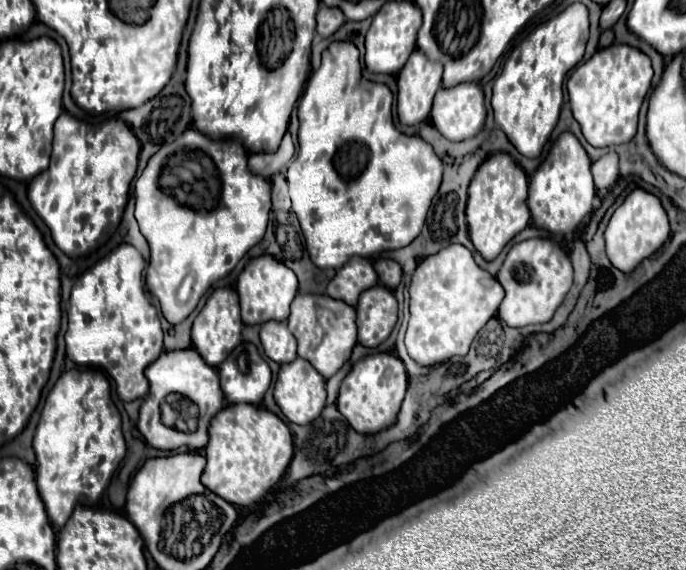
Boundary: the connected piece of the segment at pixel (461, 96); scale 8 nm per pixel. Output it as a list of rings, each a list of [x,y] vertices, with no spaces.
[[[474,82],[440,88],[434,96],[430,120],[448,140],[466,140],[476,136],[486,120],[484,92]]]

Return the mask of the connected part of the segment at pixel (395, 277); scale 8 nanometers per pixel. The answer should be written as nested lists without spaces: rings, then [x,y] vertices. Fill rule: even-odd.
[[[378,258],[374,262],[374,268],[378,272],[378,280],[386,286],[386,288],[396,288],[400,284],[400,278],[402,278],[402,268],[398,262],[394,260],[386,260],[386,258]]]

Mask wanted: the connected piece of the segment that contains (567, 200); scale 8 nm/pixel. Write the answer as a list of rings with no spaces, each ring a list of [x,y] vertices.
[[[562,132],[546,160],[530,176],[528,208],[532,214],[532,222],[538,228],[548,230],[552,234],[572,232],[582,222],[582,218],[592,210],[596,190],[590,174],[590,164],[592,162],[582,144],[578,142],[578,138],[572,132]]]

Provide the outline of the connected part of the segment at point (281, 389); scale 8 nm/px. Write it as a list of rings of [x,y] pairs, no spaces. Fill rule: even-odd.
[[[304,358],[280,366],[274,386],[274,400],[294,424],[310,424],[326,406],[326,378]]]

